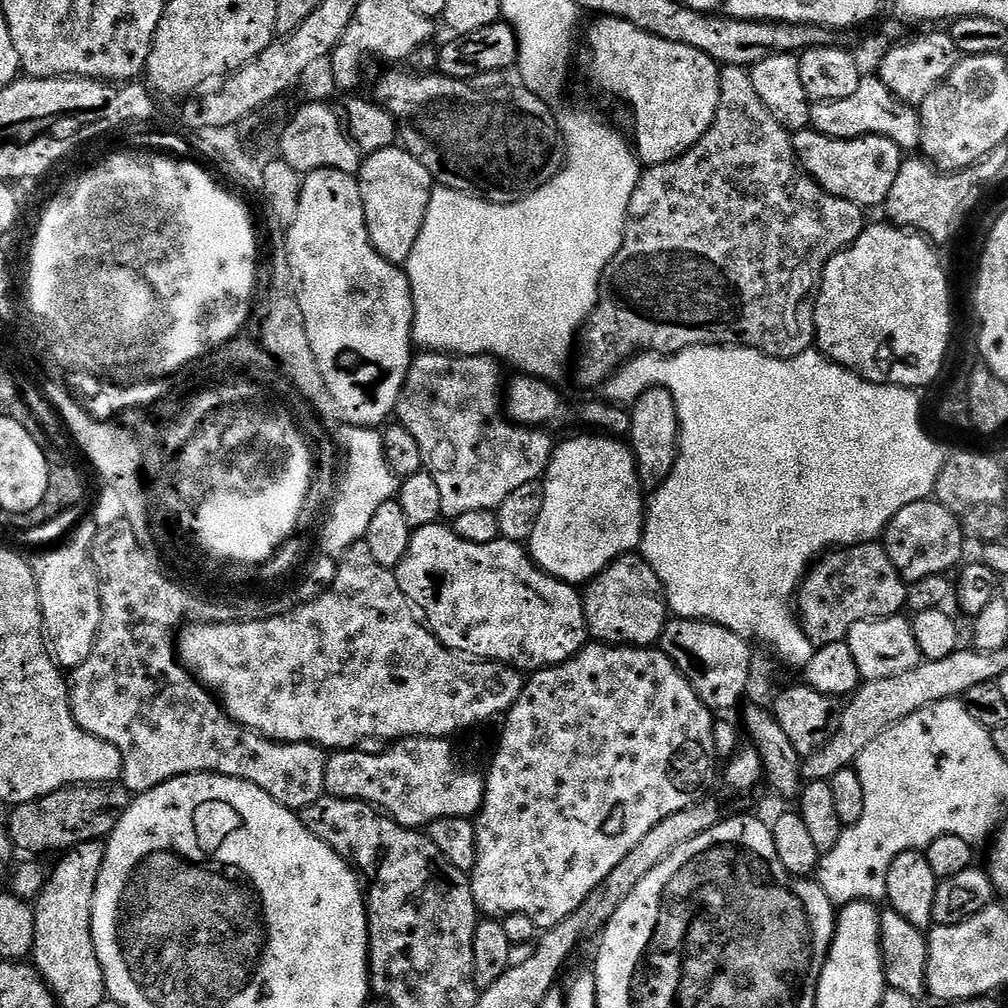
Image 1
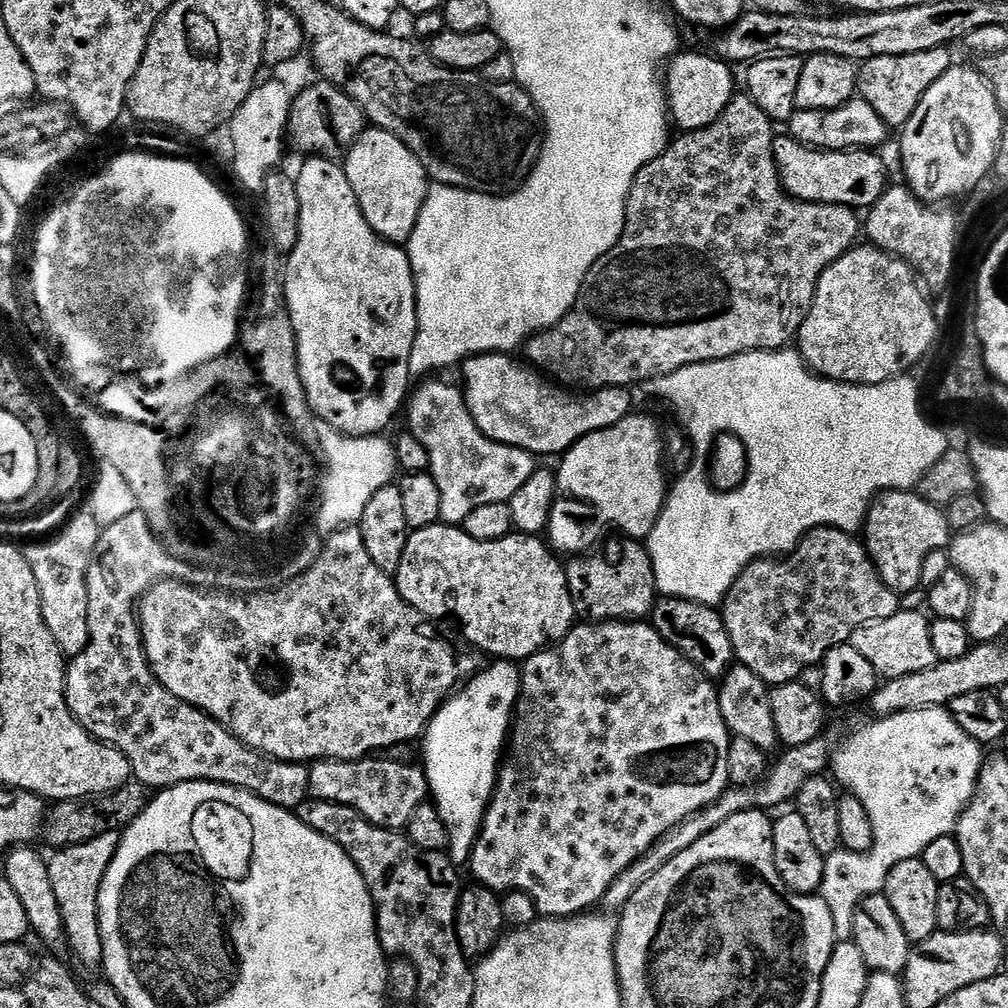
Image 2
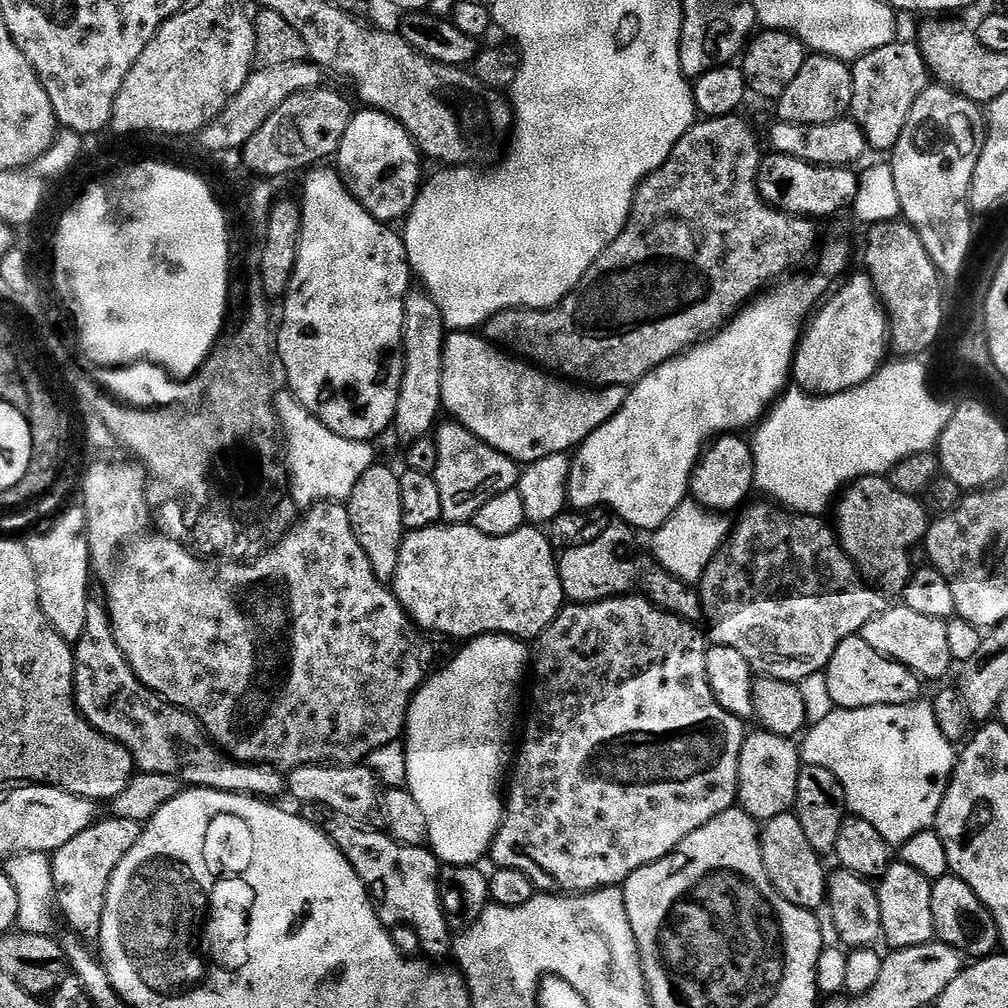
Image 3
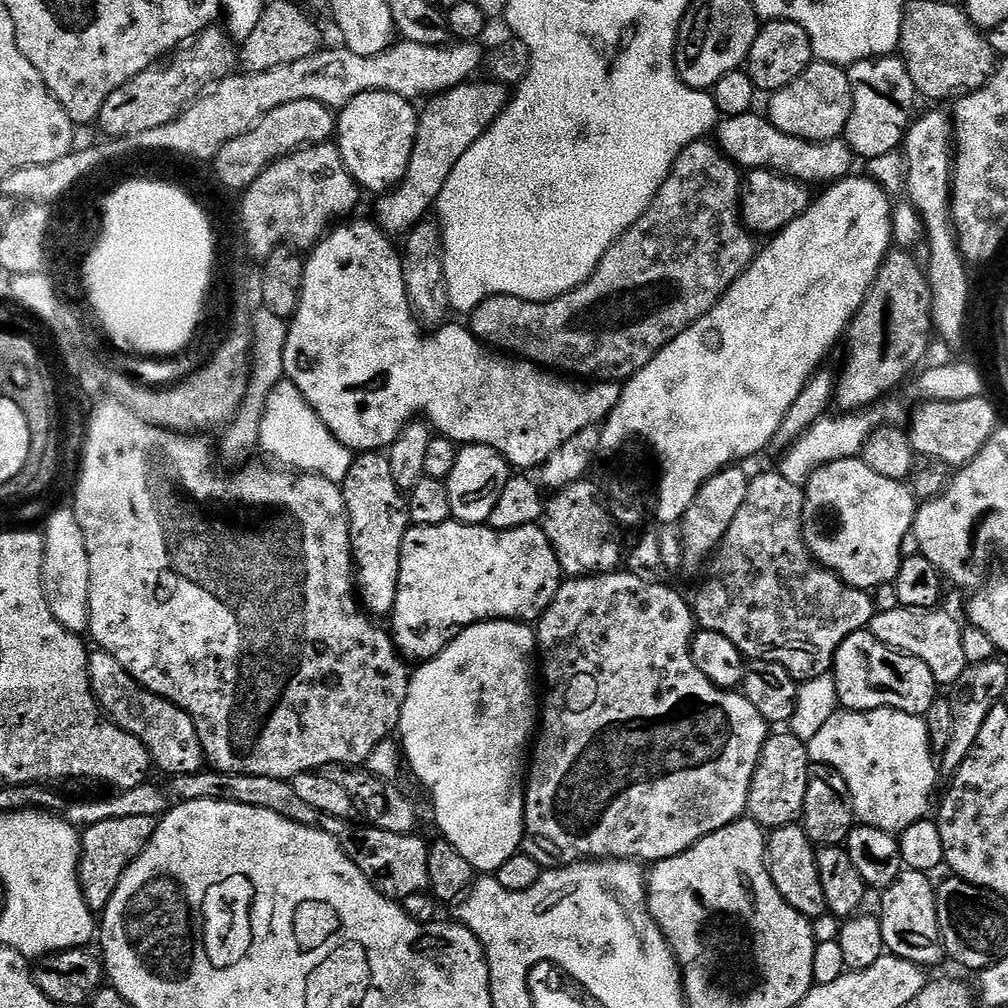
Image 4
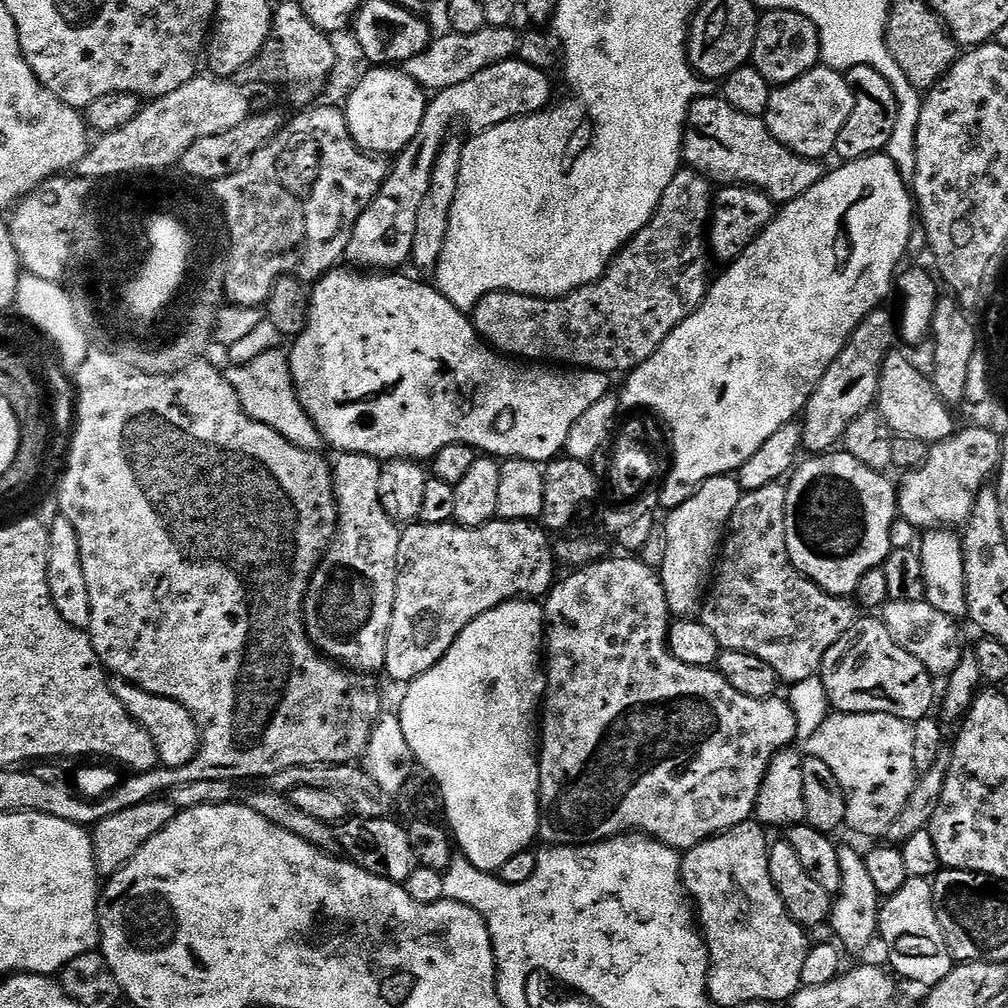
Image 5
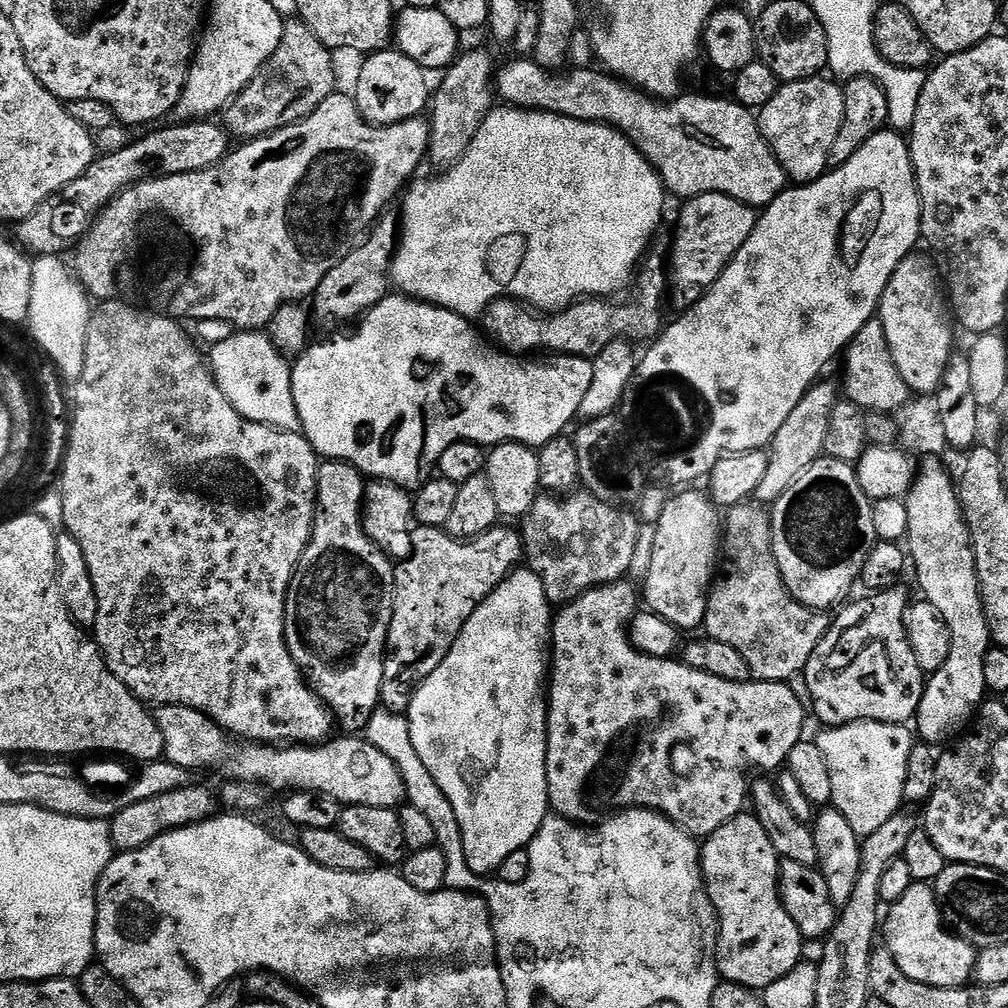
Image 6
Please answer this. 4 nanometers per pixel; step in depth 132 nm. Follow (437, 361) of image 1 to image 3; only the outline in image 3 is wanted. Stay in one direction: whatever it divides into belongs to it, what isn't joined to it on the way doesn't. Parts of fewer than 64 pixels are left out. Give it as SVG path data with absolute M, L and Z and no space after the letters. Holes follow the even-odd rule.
M441 423L434 432L438 446L438 466L434 475L442 497L442 514L448 522L468 522L483 504L490 502L490 498L517 487L522 468L511 456L494 450L494 446L482 442L482 438L462 425L447 423Z

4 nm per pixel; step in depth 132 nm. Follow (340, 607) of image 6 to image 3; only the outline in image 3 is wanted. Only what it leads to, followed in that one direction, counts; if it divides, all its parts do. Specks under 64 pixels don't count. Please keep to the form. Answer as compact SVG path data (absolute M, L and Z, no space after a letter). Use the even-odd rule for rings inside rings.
M383 463L373 464L366 474L358 480L354 494L346 502L350 514L350 526L354 526L358 542L362 550L366 550L366 558L370 558L370 566L380 580L390 582L396 577L398 570L398 554L406 535L402 522L402 494L400 478L394 471L383 468Z

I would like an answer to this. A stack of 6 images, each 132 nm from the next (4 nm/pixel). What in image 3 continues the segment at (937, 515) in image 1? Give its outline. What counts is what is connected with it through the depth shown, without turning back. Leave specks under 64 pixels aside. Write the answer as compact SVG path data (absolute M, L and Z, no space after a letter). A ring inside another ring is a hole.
M862 476L840 493L834 504L835 512L836 537L865 580L885 593L903 593L914 571L910 552L928 533L930 516L923 503L917 497L899 492L891 479Z

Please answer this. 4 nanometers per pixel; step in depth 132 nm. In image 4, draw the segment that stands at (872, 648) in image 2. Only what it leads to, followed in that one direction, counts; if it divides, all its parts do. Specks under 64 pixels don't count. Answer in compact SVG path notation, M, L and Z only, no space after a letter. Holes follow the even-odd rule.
M891 606L877 611L872 618L870 631L878 642L890 646L896 652L904 652L908 656L918 658L918 662L926 662L930 674L934 674L937 685L950 686L968 668L966 654L962 651L962 634L964 628L948 612L930 608L901 608Z

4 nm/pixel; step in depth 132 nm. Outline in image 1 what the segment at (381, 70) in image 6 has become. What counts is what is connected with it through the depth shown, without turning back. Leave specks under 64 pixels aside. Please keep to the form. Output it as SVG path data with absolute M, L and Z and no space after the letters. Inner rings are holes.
M393 146L386 150L369 152L363 157L358 173L362 206L366 214L366 226L370 234L370 242L379 256L391 264L407 265L410 254L414 250L414 242L418 242L418 234L422 234L422 222L426 222L426 210L430 206L434 181L430 170L418 162L403 146Z

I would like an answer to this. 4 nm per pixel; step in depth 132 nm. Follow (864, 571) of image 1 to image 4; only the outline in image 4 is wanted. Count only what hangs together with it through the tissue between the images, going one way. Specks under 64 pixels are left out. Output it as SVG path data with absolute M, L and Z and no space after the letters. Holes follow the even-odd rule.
M779 470L753 475L748 482L746 502L734 514L730 530L726 530L711 557L712 569L694 599L696 623L703 631L723 634L749 661L774 662L798 682L831 673L838 646L850 634L865 631L878 611L865 589L842 582L842 578L813 558L804 541L803 511L801 485L790 482Z

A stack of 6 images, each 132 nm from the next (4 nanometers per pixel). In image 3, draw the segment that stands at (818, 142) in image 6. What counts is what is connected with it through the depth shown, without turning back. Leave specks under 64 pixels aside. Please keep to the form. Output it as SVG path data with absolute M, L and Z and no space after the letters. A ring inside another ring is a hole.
M809 55L802 62L802 70L794 82L782 90L780 99L775 101L775 119L782 124L825 124L847 117L852 106L854 82L851 67L845 61L833 56Z

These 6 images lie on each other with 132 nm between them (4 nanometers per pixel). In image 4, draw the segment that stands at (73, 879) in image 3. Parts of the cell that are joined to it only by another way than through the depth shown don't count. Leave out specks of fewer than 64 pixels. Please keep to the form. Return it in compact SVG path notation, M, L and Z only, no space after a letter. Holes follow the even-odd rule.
M157 817L150 818L110 818L110 822L98 822L83 829L80 838L79 880L84 900L93 913L103 913L104 907L114 898L118 882L124 869L139 856L150 838L156 833Z

